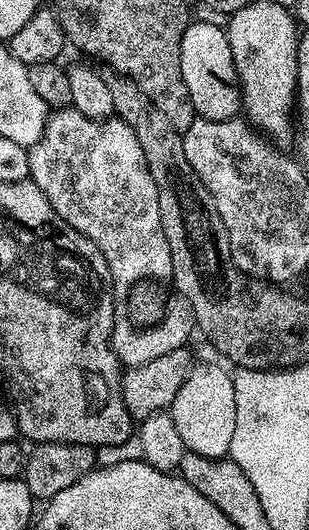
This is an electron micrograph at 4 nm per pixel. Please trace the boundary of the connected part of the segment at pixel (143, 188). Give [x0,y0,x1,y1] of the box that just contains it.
[28,109,195,366]

